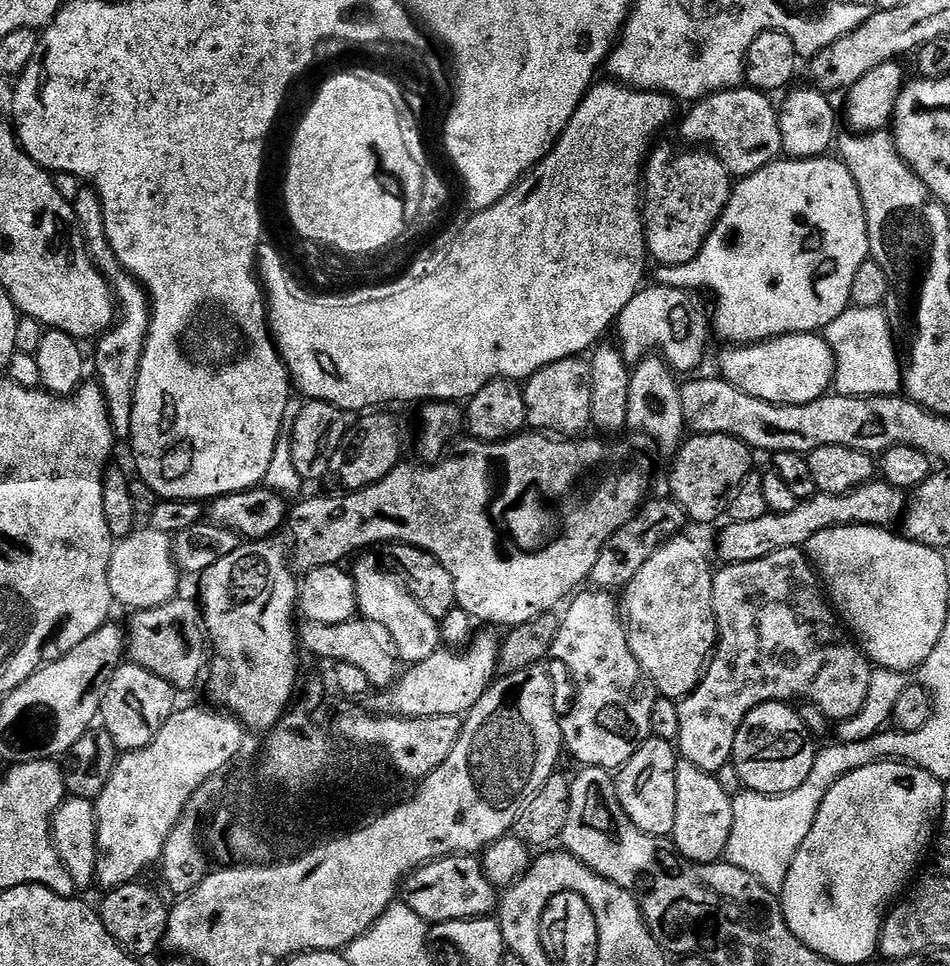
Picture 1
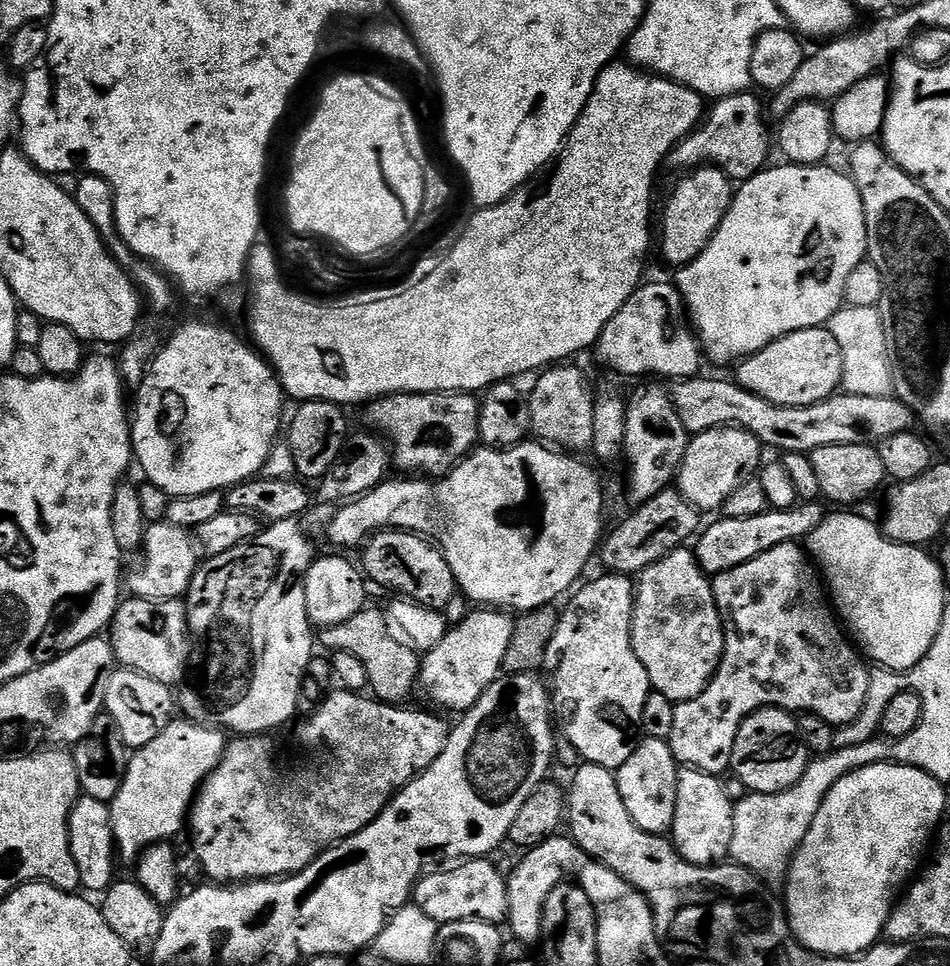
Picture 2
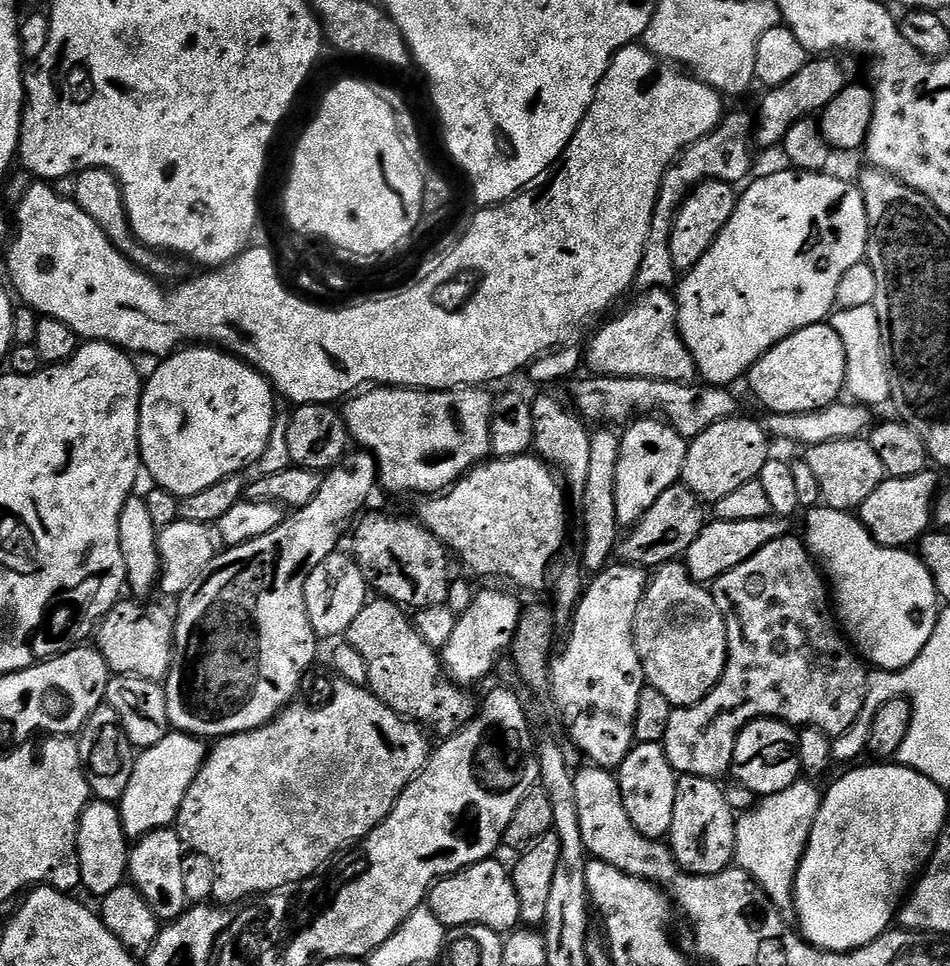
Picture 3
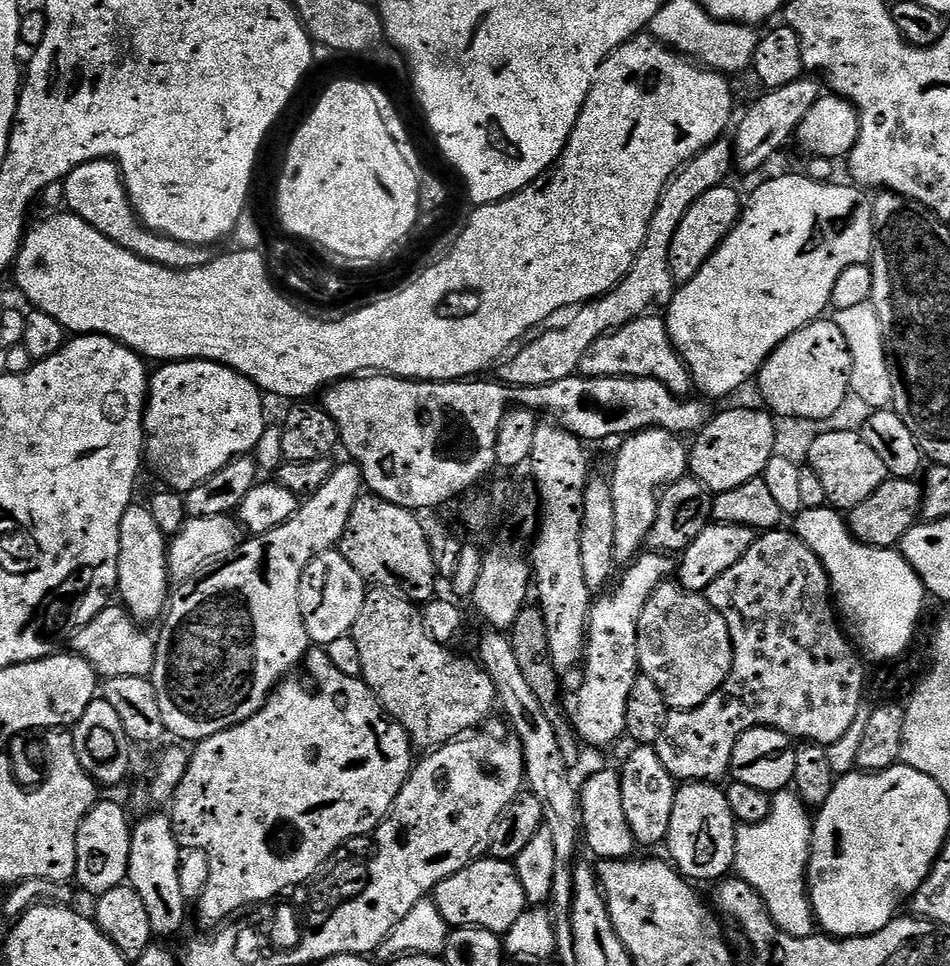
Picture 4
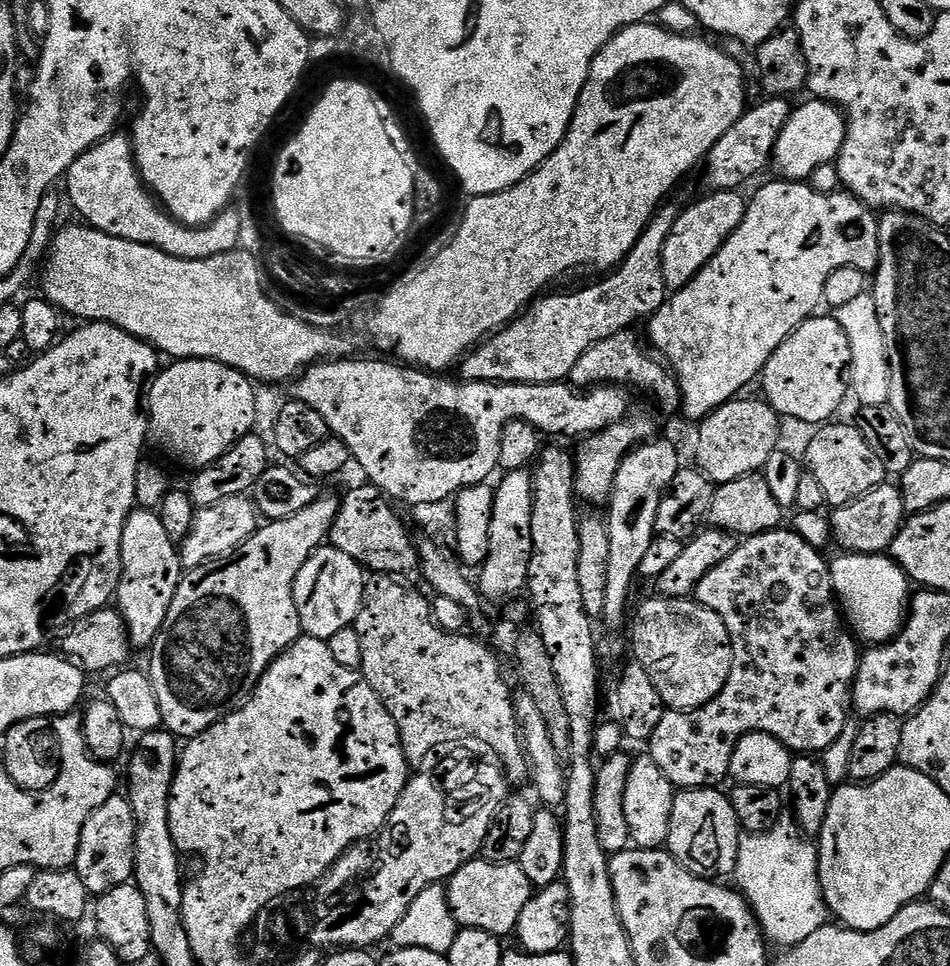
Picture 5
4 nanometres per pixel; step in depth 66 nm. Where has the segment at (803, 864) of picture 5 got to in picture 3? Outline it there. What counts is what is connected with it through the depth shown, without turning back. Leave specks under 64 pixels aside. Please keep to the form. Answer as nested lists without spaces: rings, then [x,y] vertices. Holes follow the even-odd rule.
[[[808,778],[795,780],[786,790],[763,797],[755,808],[743,813],[736,822],[735,863],[760,883],[762,890],[766,890],[781,910],[793,907],[796,871],[820,809],[822,792],[812,784],[815,783]]]

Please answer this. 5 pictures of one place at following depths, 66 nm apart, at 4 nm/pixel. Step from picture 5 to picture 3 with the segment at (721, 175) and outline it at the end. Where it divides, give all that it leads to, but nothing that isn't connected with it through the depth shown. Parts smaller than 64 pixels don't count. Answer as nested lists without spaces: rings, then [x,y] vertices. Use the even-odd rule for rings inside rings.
[[[820,54],[815,58],[809,59],[806,66],[802,66],[802,70],[798,70],[798,74],[794,74],[794,78],[790,78],[790,82],[782,82],[782,86],[767,89],[760,100],[760,116],[758,112],[758,127],[754,132],[754,144],[757,149],[772,148],[783,145],[786,134],[790,134],[790,126],[794,126],[794,122],[806,120],[815,117],[817,114],[823,113],[824,109],[830,106],[830,102],[834,102],[834,98],[838,98],[838,94],[842,94],[842,90],[847,88],[850,83],[848,72],[839,64],[837,57],[832,54]]]

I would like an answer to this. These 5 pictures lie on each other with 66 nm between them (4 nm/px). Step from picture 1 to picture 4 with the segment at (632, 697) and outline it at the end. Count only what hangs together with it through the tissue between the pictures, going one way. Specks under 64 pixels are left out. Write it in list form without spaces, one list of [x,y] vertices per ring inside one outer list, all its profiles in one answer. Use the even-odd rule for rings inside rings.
[[[651,550],[641,551],[640,555],[623,569],[624,580],[617,579],[611,590],[605,591],[593,603],[588,617],[588,650],[584,657],[582,671],[584,677],[580,680],[576,692],[567,693],[566,712],[572,722],[572,729],[585,745],[593,744],[596,748],[608,748],[619,736],[623,737],[628,730],[628,703],[634,690],[634,682],[638,675],[640,659],[638,658],[638,622],[642,618],[644,601],[656,593],[659,584],[665,583],[668,576],[673,575],[674,560],[671,555]]]

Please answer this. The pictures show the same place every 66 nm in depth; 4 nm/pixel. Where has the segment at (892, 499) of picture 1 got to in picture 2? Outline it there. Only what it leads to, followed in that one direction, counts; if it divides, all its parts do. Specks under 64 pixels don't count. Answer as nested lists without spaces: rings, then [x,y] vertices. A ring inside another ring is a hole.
[[[800,502],[795,508],[769,510],[754,514],[754,518],[719,518],[720,520],[714,521],[708,529],[705,527],[699,533],[694,544],[696,560],[706,574],[734,570],[734,566],[742,566],[758,558],[758,554],[774,550],[774,546],[803,541],[814,530],[818,530],[824,520],[826,508],[823,507],[825,505],[820,502]]]

